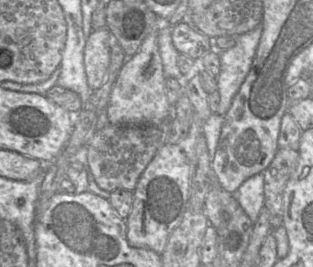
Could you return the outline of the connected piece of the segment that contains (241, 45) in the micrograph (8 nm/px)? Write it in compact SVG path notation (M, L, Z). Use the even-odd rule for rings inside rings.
M263 20L252 31L234 36L235 45L219 55L221 66L217 76L217 90L220 94L220 103L217 113L223 118L249 73L262 31Z

